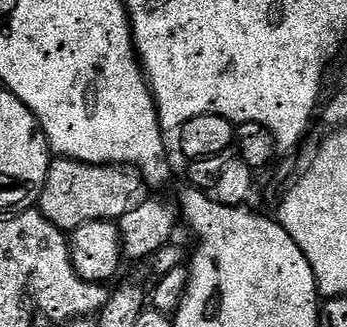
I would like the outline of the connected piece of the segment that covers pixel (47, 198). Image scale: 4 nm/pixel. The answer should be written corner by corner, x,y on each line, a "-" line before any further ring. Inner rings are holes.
67,157
51,160
48,179
37,208
57,229
69,235
84,223
113,221
117,223
128,211
136,211
140,203
148,200
148,187
137,169
124,165
89,165

